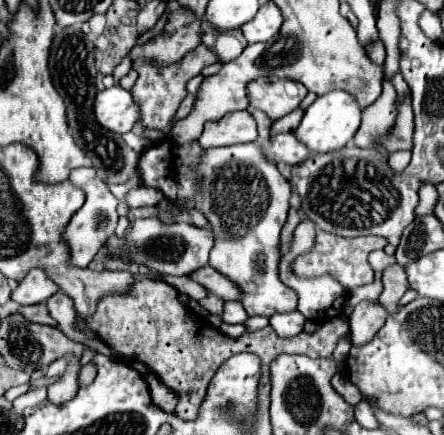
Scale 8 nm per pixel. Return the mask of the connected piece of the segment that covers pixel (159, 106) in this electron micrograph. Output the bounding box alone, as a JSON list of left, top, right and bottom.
[131,45,219,133]

